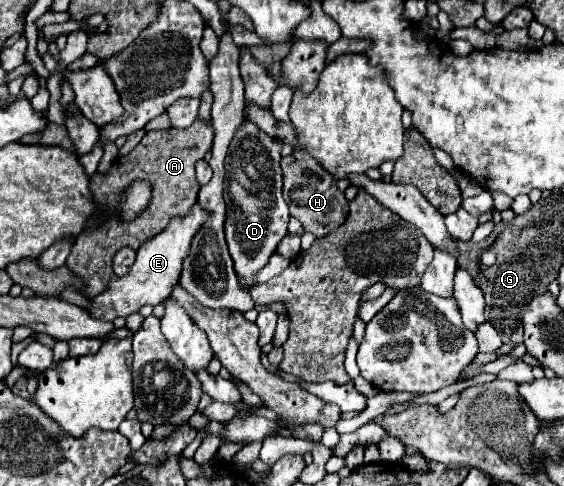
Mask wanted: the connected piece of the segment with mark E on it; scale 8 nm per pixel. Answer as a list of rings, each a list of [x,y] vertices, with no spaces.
[[[199,202],[191,206],[189,214],[185,214],[185,216],[173,216],[169,220],[169,224],[165,226],[165,230],[161,230],[157,236],[153,236],[145,244],[141,244],[141,248],[137,250],[137,260],[135,260],[133,268],[129,270],[129,274],[123,276],[123,278],[115,276],[109,282],[109,290],[103,292],[103,294],[99,294],[99,296],[95,296],[91,300],[89,312],[97,320],[109,320],[109,322],[113,322],[117,316],[129,316],[129,314],[137,312],[145,304],[157,306],[163,298],[167,298],[171,294],[173,284],[179,282],[181,264],[189,256],[191,240],[195,238],[195,234],[203,228],[203,224],[209,218],[211,218],[211,214],[205,208],[201,208]]]

